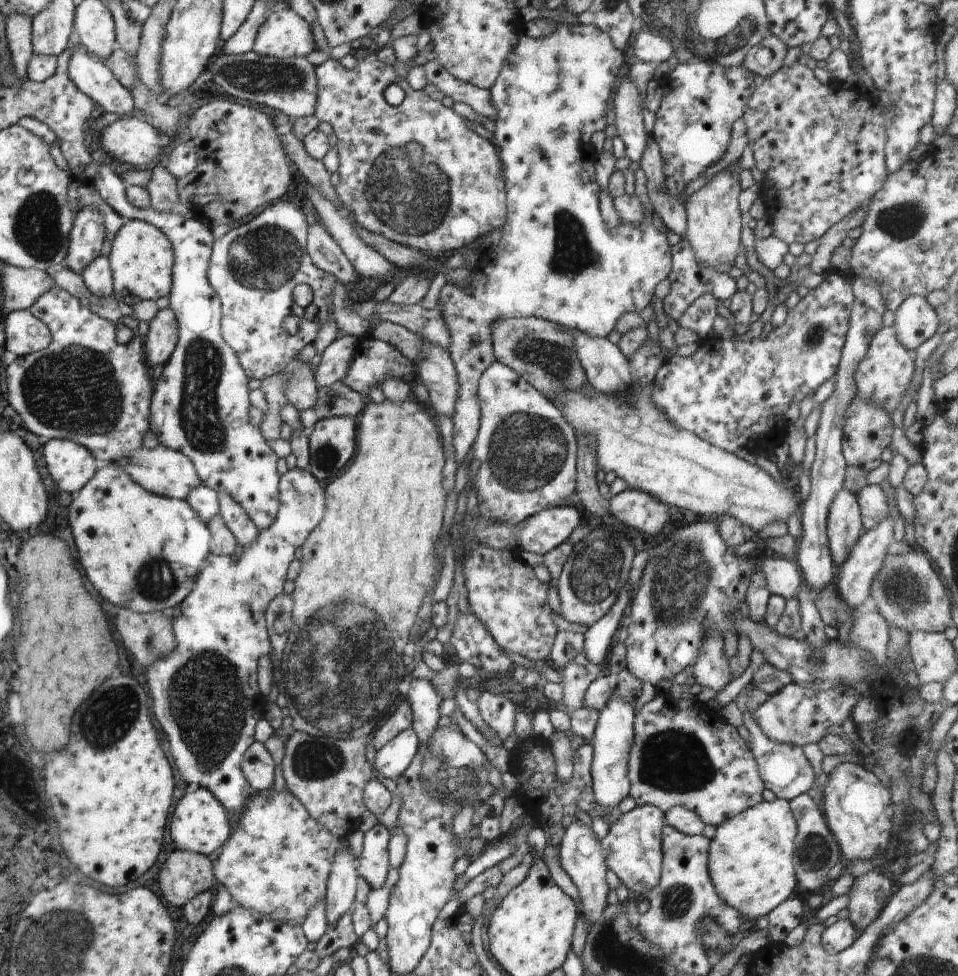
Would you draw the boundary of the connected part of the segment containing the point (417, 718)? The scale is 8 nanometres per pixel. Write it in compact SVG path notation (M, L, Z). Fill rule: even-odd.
M412 680L411 688L407 693L407 701L413 712L413 731L419 742L431 748L432 734L439 726L439 704L441 697L436 693L429 680Z

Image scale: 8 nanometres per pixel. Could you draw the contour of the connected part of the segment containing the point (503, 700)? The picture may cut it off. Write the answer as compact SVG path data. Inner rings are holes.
M482 691L476 701L482 720L503 738L514 731L515 709L514 703L502 695L489 691Z

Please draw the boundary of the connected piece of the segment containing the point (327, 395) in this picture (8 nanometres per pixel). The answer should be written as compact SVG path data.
M338 381L318 389L314 412L319 419L330 417L358 418L366 401L360 393L344 384L344 381Z

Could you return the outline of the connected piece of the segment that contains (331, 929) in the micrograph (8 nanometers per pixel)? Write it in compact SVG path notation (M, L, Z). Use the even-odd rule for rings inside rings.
M351 910L346 912L332 925L328 925L326 932L317 940L315 953L320 959L330 956L339 948L351 948L359 940L354 932L351 921Z

